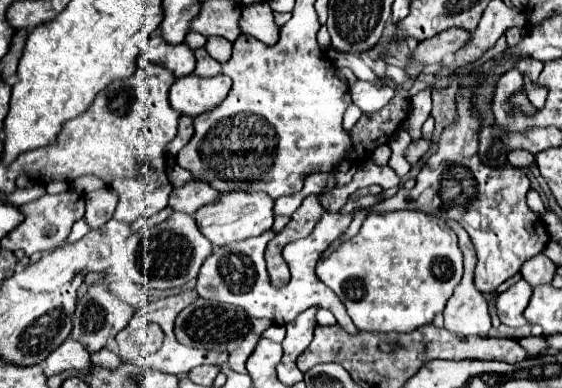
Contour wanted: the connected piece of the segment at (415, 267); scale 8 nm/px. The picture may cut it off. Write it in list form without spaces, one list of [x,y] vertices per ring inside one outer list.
[[[412,209],[372,213],[354,237],[344,239],[316,265],[316,277],[338,295],[358,329],[376,333],[410,333],[432,323],[434,315],[440,313],[452,297],[462,279],[462,251],[456,233],[432,213]]]

